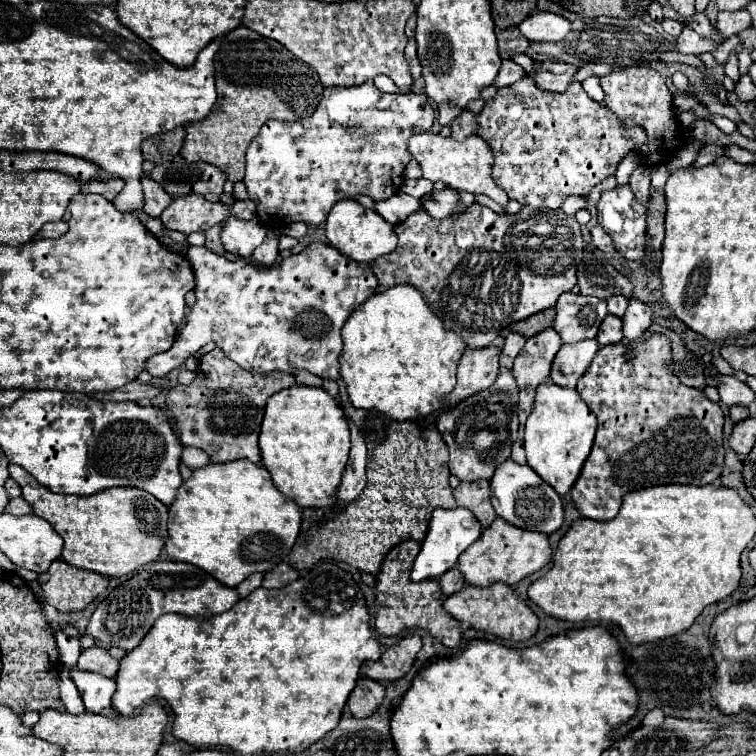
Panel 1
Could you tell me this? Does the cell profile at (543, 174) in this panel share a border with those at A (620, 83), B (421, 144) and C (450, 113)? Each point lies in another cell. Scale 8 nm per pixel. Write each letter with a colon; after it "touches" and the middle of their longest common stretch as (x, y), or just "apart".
A: touches (624, 125)
B: touches (492, 165)
C: apart

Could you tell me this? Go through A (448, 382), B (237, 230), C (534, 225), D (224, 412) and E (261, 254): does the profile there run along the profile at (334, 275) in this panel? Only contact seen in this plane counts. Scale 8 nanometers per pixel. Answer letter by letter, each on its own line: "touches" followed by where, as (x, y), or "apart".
A: touches (343, 338)
B: touches (238, 258)
C: touches (375, 277)
D: touches (247, 370)
E: touches (264, 265)

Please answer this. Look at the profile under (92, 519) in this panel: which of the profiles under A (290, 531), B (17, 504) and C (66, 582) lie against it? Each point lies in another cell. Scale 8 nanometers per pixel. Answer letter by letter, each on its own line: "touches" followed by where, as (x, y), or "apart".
A: touches (166, 527)
B: touches (27, 502)
C: touches (84, 569)

